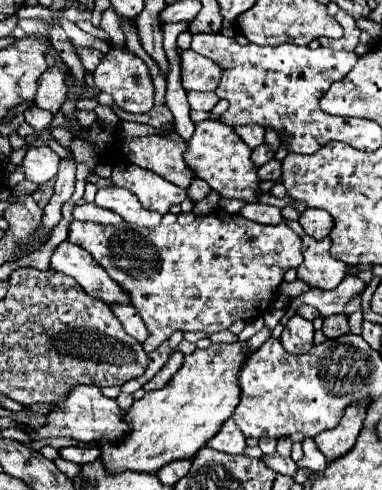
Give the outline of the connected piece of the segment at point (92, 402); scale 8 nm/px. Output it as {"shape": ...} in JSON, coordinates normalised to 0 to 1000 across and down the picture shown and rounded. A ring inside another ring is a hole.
{"shape":[[[196,788],[196,796],[186,796],[186,804],[149,824],[149,837],[123,845],[123,869],[97,880],[65,878],[65,882],[89,900],[165,890],[165,894],[191,894],[212,906],[233,906],[233,902],[264,902],[264,898],[312,902],[343,882],[343,869],[327,857],[327,841],[306,829],[306,820],[291,812],[275,812],[254,788]]]}

